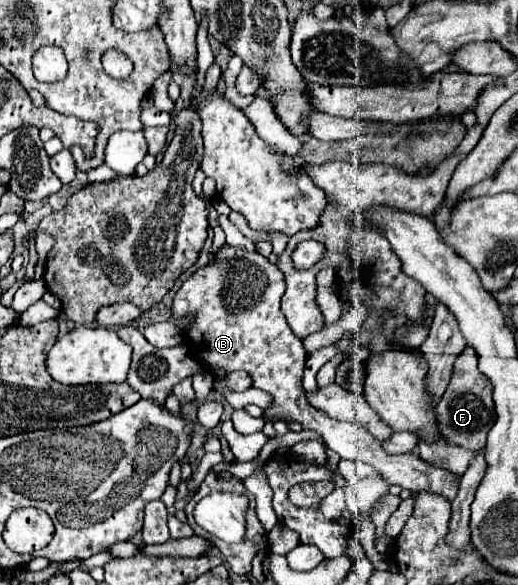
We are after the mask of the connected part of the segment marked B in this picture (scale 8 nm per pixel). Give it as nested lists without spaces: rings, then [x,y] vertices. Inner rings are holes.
[[[225,244],[221,248],[221,252],[217,252],[205,268],[197,270],[181,286],[181,290],[177,292],[177,296],[173,300],[173,320],[183,314],[195,314],[191,330],[185,332],[185,336],[191,344],[189,346],[191,354],[199,362],[209,364],[209,366],[219,366],[227,372],[245,370],[253,378],[255,388],[261,388],[273,396],[275,406],[265,410],[265,416],[291,418],[291,420],[299,422],[305,430],[313,430],[313,432],[321,434],[321,438],[329,450],[337,452],[345,460],[361,460],[361,462],[375,466],[381,472],[381,476],[387,480],[387,484],[399,484],[401,488],[411,490],[413,494],[417,494],[419,490],[431,490],[433,494],[443,494],[445,498],[453,500],[457,494],[457,478],[459,478],[457,474],[451,474],[449,470],[439,468],[439,466],[431,466],[431,464],[423,462],[417,454],[401,454],[401,456],[387,454],[381,448],[381,444],[365,428],[361,428],[353,422],[339,422],[339,420],[327,418],[323,412],[319,412],[307,404],[305,390],[301,386],[307,350],[303,348],[303,340],[291,332],[291,328],[281,312],[283,294],[285,294],[285,280],[283,280],[283,274],[277,266],[273,266],[265,256],[261,256],[257,252],[245,252],[245,250],[237,250],[229,244]]]

